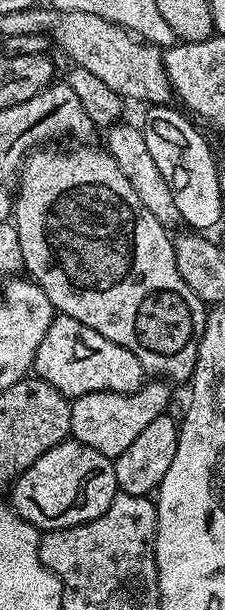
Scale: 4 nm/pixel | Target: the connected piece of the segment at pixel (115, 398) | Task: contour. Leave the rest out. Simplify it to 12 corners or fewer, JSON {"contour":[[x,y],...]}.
{"contour":[[171,387],[101,390],[70,403],[70,438],[116,459]]}

